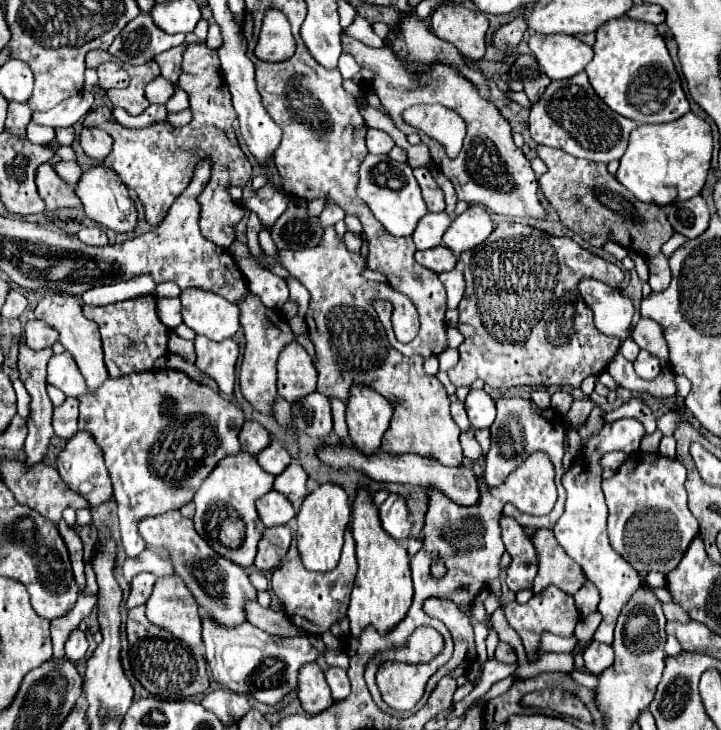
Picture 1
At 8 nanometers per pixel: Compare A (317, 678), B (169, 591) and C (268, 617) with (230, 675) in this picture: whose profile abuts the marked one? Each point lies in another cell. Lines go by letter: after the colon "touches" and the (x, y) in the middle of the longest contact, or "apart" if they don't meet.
A: touches (297, 672)
B: touches (201, 627)
C: touches (272, 634)

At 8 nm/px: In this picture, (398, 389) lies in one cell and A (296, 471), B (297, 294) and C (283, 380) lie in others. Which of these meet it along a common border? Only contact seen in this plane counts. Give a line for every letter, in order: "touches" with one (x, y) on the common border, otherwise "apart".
A: apart
B: touches (306, 290)
C: touches (316, 372)

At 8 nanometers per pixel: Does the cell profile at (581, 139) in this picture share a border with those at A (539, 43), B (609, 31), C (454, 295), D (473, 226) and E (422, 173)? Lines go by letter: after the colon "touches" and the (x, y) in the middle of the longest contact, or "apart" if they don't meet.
A: touches (569, 76)
B: touches (605, 102)
C: apart
D: apart
E: apart

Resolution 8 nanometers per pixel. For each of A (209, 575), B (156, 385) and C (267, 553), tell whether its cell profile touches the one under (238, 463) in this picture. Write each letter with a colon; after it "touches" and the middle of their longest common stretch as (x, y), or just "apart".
A: touches (215, 550)
B: touches (213, 470)
C: touches (256, 547)

